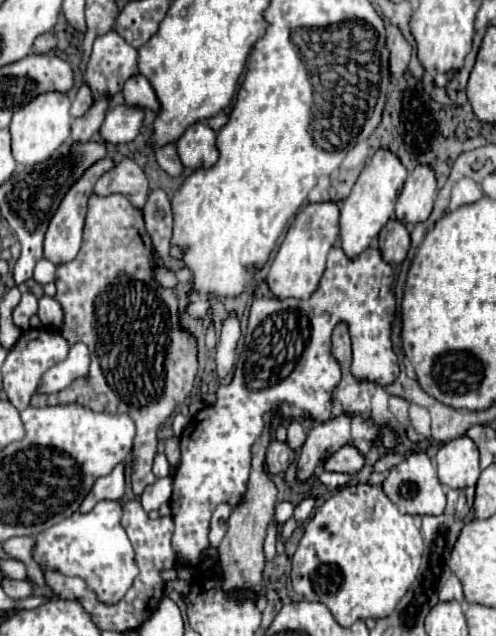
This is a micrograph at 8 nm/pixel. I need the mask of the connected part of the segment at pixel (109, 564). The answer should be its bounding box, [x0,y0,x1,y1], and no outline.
[34,502,138,604]

